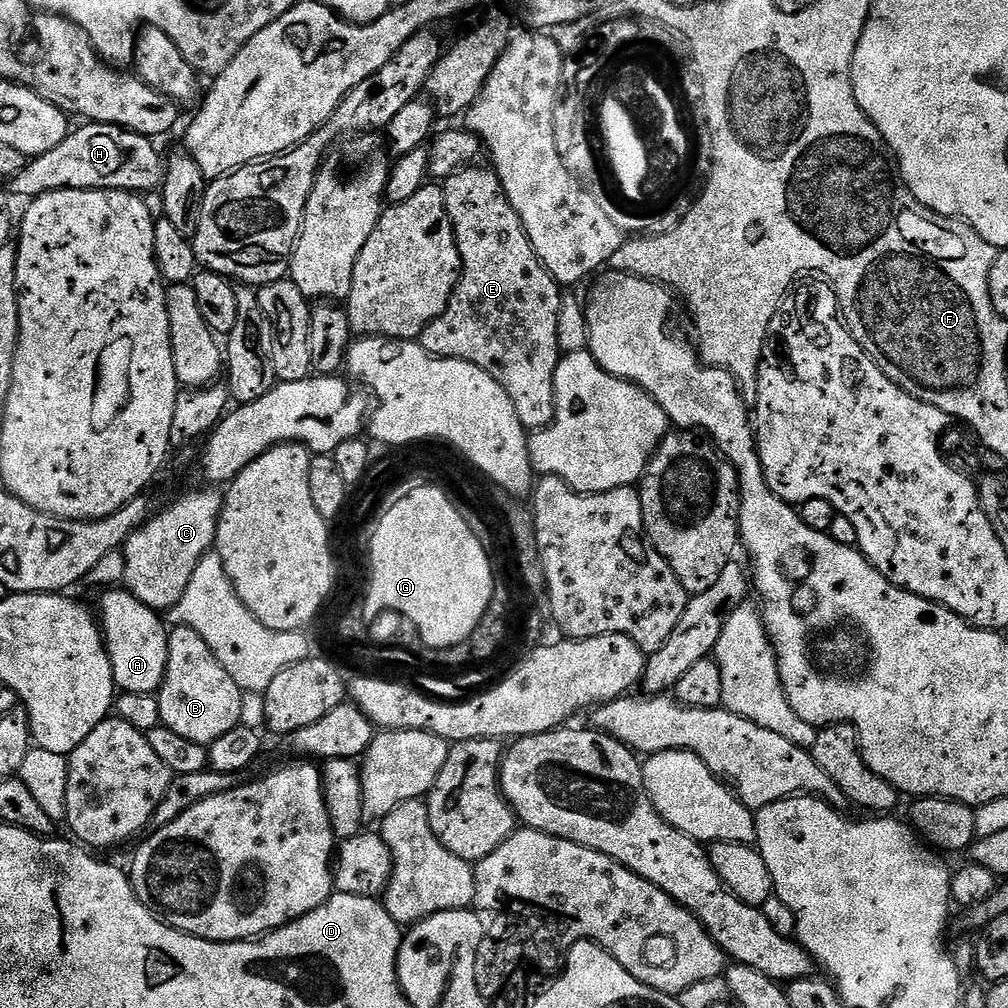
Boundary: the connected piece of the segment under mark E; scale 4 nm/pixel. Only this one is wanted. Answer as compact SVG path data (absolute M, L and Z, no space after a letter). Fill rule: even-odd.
M469 166L462 169L461 172L455 172L449 180L443 181L446 214L452 223L454 238L460 255L460 281L456 284L456 289L446 306L446 310L438 318L434 318L434 322L430 322L426 326L426 330L422 330L418 342L428 351L429 356L439 356L441 360L465 360L482 370L486 370L486 374L490 374L490 378L494 378L494 382L498 382L498 386L502 386L502 390L506 390L506 394L510 394L510 402L514 402L514 410L518 410L518 418L522 422L522 426L526 430L539 430L548 427L556 416L554 374L562 355L558 346L558 318L560 317L562 288L561 285L557 284L556 279L548 273L546 266L542 266L542 262L522 226L518 214L514 210L514 206L510 206L510 198L506 198L502 182L497 178L495 171L488 166L480 167Z

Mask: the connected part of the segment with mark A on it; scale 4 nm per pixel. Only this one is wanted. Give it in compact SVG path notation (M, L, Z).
M117 586L101 596L104 597L100 600L99 615L102 617L104 645L114 670L117 689L134 694L159 693L166 678L169 625L155 608L146 606L123 587Z

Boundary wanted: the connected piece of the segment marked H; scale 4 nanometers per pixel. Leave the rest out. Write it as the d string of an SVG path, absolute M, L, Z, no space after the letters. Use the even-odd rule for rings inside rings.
M81 123L81 128L73 127L68 136L54 146L54 150L46 150L46 154L34 156L29 159L28 165L10 182L10 192L13 197L21 196L24 202L31 202L37 196L50 194L54 190L106 190L135 192L145 194L161 187L164 182L165 157L155 148L153 141L147 136L132 132L129 128L119 128L116 124Z

